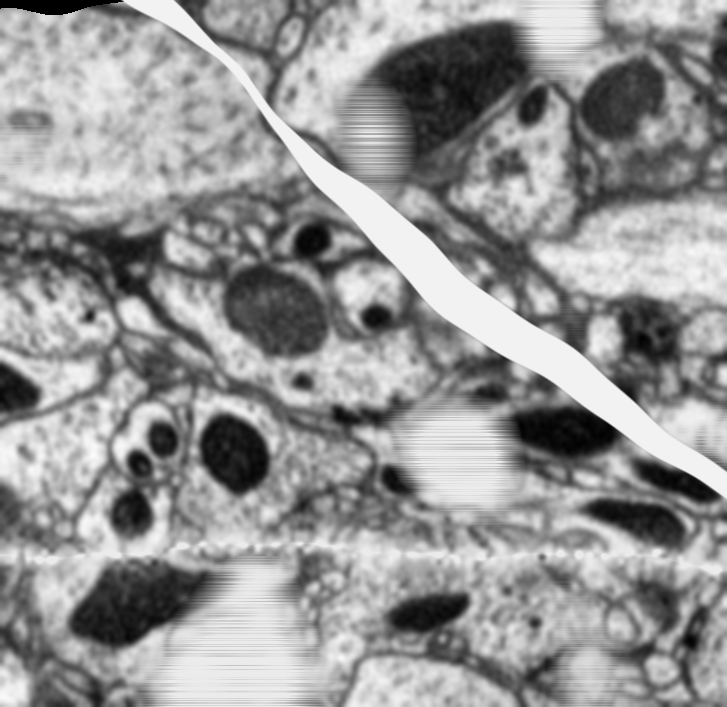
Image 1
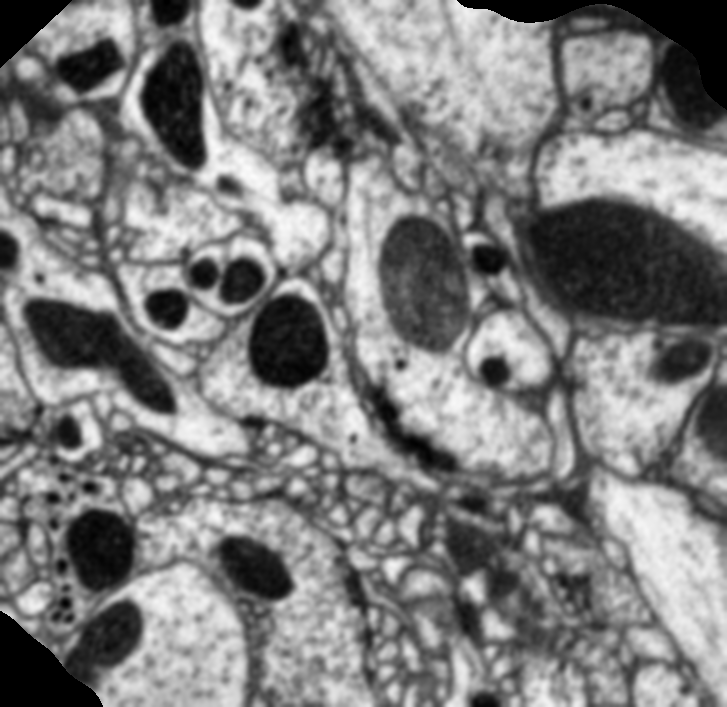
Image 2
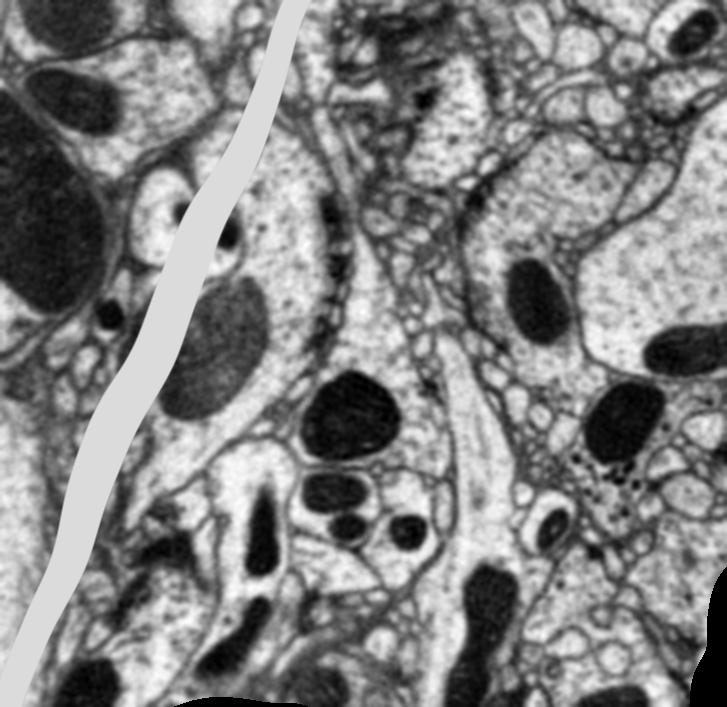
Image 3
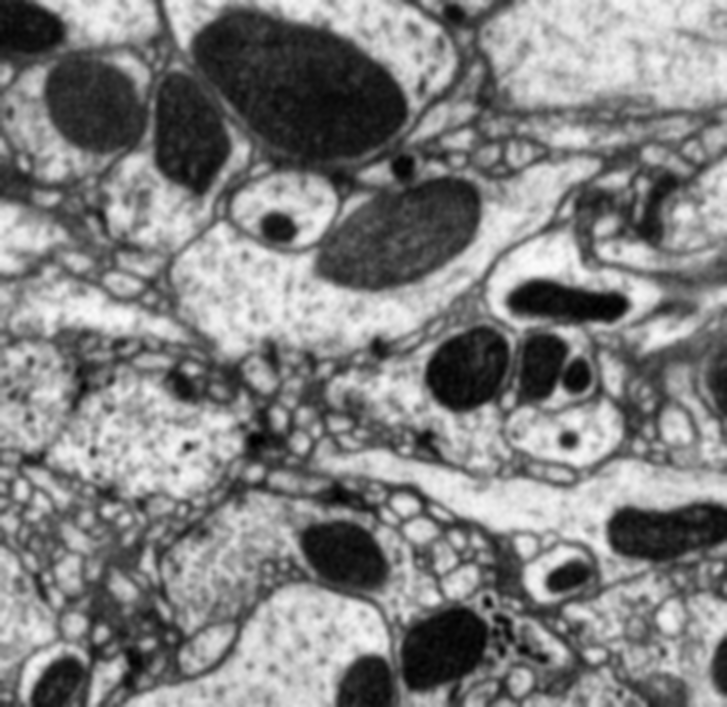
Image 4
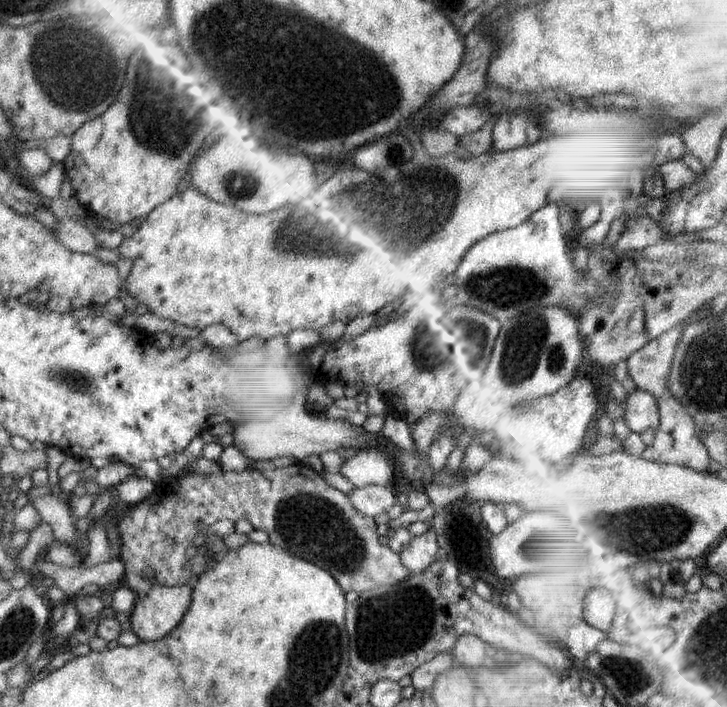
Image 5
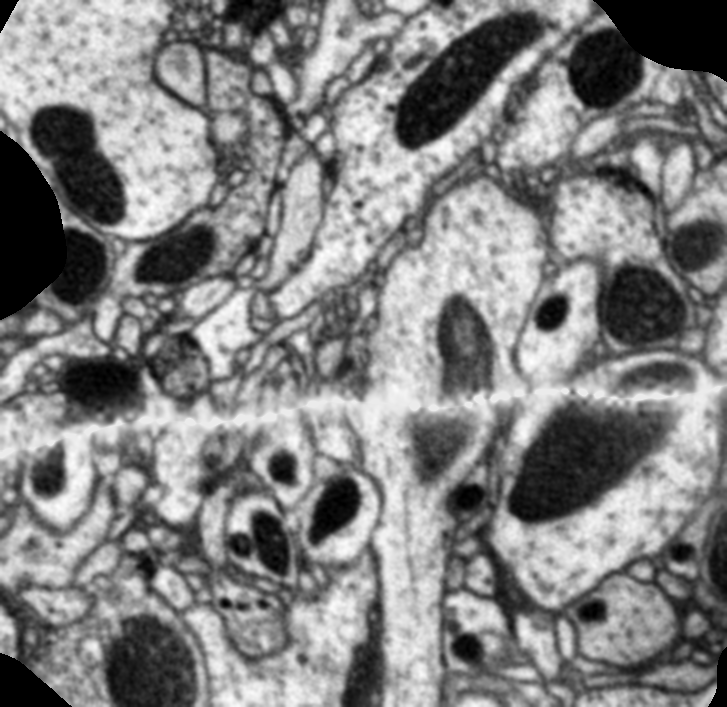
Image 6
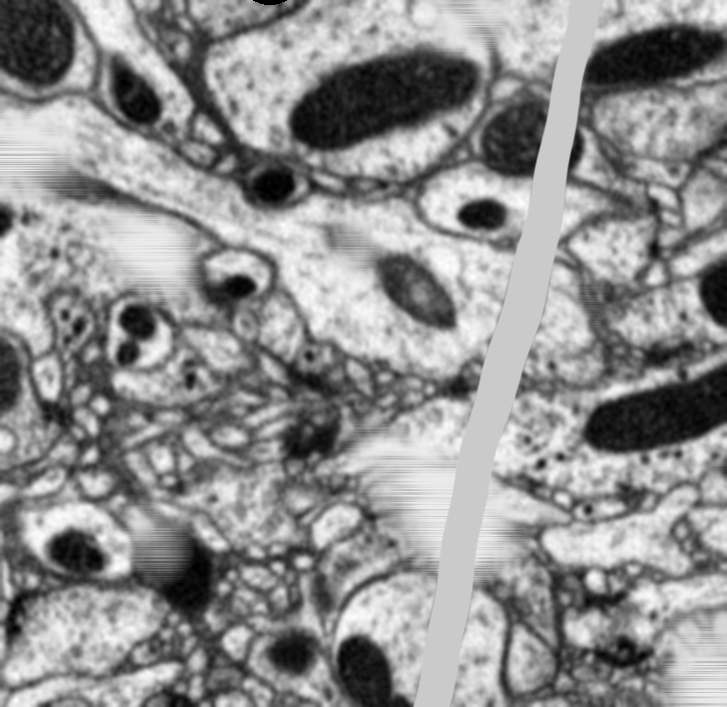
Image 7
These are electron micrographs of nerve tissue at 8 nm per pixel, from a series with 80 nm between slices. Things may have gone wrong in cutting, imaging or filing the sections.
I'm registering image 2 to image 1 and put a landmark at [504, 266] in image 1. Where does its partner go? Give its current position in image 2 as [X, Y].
[558, 432]

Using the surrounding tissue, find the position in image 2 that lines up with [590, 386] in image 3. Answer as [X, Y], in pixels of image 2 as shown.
[149, 543]

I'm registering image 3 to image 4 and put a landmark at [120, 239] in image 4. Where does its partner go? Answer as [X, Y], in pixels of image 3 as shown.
[213, 51]

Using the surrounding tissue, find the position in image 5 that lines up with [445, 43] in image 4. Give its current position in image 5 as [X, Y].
[435, 27]

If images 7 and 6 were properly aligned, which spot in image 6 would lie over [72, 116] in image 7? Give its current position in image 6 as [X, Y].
[424, 706]

